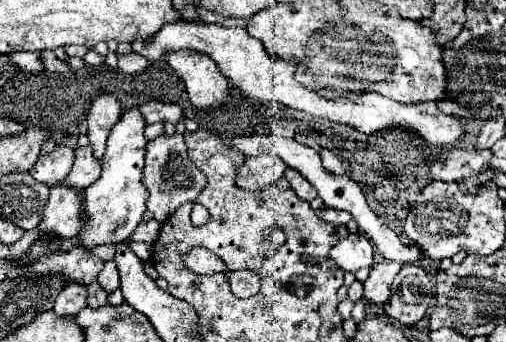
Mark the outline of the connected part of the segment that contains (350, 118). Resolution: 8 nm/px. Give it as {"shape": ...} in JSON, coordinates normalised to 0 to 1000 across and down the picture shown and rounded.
{"shape":[[[352,58],[344,70],[324,76],[300,117],[292,123],[265,123],[265,152],[292,170],[292,175],[320,175],[328,152],[336,146],[387,146],[407,164],[415,164],[431,193],[435,211],[451,228],[458,251],[478,263],[482,275],[522,292],[522,298],[553,298],[569,316],[597,322],[605,333],[648,345],[664,363],[696,368],[700,380],[715,392],[743,392],[759,374],[806,374],[810,386],[826,392],[842,421],[850,427],[893,427],[909,415],[921,392],[921,368],[909,357],[909,345],[877,333],[862,298],[834,298],[834,304],[787,304],[775,298],[751,275],[711,275],[704,287],[640,287],[621,263],[609,263],[593,240],[581,234],[589,181],[581,175],[557,175],[549,164],[538,164],[522,129],[506,111],[498,111],[486,82],[447,82],[435,70],[387,70]]]}

